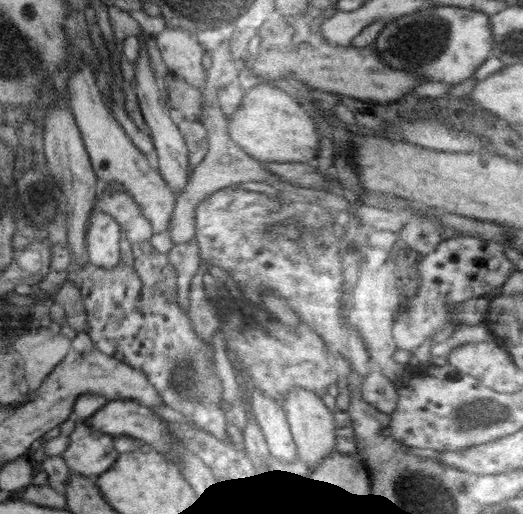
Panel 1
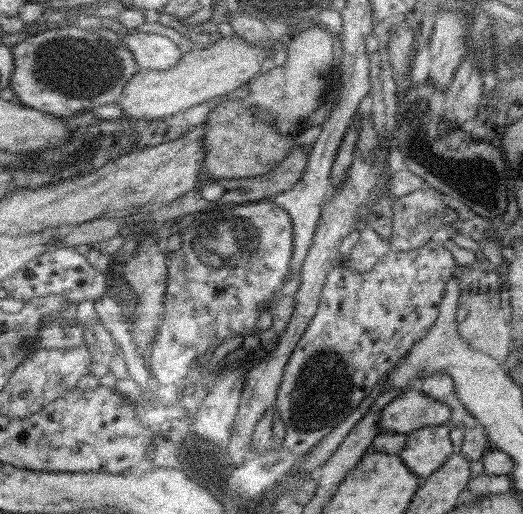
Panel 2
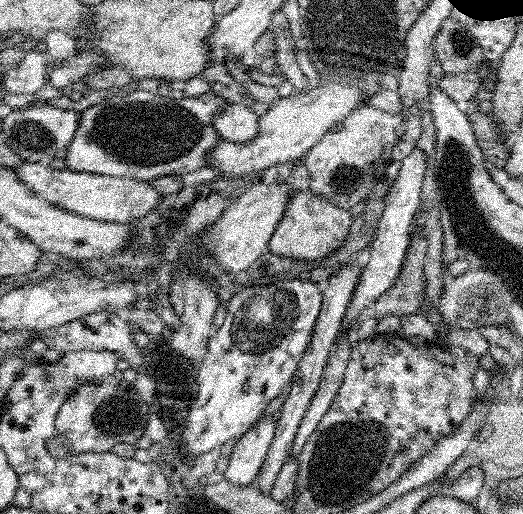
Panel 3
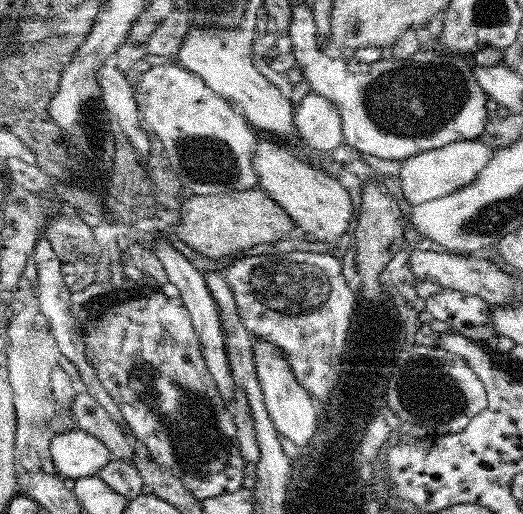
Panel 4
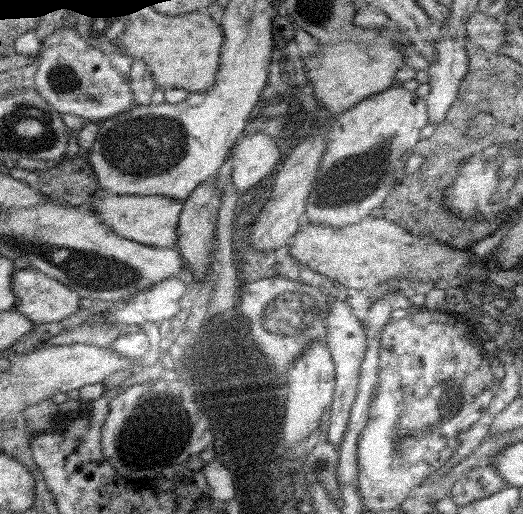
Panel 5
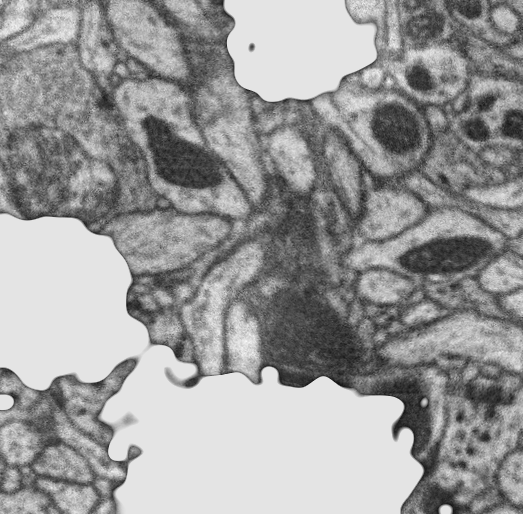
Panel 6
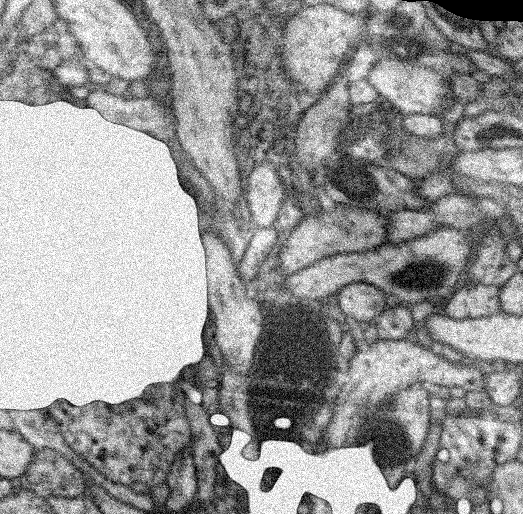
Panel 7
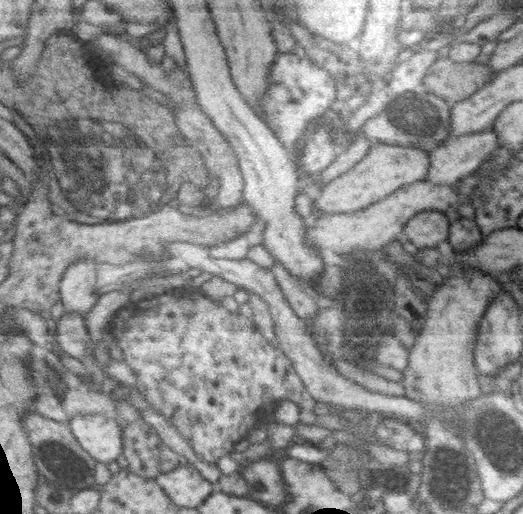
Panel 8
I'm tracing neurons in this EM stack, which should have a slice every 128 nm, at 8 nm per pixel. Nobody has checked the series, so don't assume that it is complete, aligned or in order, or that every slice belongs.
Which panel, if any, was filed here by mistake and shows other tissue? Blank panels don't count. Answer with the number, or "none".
none

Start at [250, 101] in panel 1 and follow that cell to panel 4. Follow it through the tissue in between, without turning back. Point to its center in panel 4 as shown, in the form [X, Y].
[215, 226]

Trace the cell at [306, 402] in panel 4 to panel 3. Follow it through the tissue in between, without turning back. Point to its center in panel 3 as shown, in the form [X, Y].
[248, 455]

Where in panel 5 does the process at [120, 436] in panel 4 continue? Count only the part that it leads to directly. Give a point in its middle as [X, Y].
[521, 413]

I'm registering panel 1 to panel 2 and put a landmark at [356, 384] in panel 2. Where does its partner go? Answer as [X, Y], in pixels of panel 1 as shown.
[159, 375]

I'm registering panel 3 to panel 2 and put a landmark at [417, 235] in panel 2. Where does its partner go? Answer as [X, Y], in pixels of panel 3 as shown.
[460, 331]

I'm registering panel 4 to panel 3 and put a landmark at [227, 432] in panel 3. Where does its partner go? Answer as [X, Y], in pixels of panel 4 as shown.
[315, 403]

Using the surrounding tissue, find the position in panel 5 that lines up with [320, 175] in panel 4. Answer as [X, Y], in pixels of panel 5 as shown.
[253, 200]

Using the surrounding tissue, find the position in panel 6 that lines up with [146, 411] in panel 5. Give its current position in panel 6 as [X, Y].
[405, 395]

